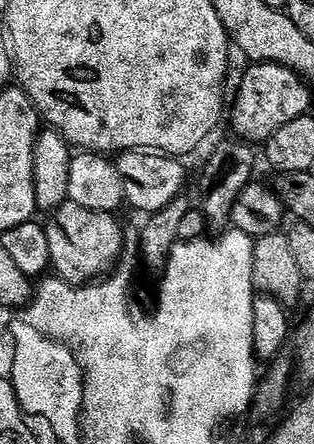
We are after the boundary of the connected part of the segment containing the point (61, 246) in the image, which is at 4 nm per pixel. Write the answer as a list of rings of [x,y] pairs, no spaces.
[[[66,202],[52,213],[50,220],[53,221],[45,228],[51,248],[49,263],[52,271],[57,271],[56,275],[70,286],[84,286],[108,277],[116,269],[113,267],[125,244],[125,236],[121,233],[121,224],[117,218],[114,213],[87,210],[72,202]]]

